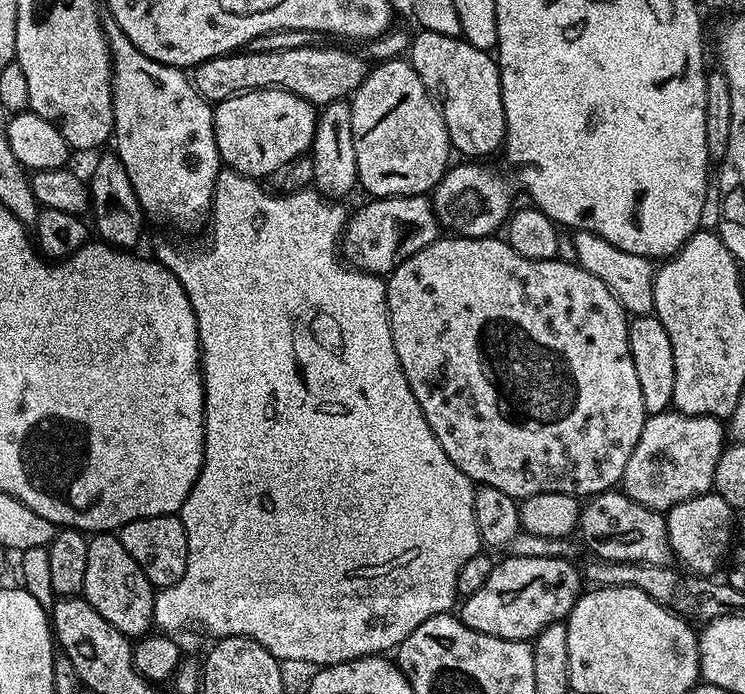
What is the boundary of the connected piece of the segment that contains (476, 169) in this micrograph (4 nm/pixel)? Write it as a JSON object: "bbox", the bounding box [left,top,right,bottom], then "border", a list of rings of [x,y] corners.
{"bbox":[430,162,513,238],"border":[[[460,162],[457,166],[449,167],[443,178],[436,183],[435,188],[430,193],[432,208],[436,211],[436,217],[441,225],[449,233],[457,236],[467,236],[469,238],[488,238],[499,233],[505,227],[510,213],[513,211],[512,196],[508,193],[508,188],[491,172],[488,168],[483,168],[480,162]]]}

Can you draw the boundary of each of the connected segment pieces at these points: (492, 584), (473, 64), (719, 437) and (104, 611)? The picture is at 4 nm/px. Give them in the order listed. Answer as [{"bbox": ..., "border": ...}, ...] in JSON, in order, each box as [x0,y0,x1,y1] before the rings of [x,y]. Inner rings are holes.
[{"bbox":[458,556,582,641],"border":[[[508,556],[493,567],[490,578],[475,594],[463,597],[458,615],[478,634],[531,641],[543,628],[561,623],[571,614],[582,595],[580,584],[581,569],[560,556]]]},{"bbox":[406,30,506,158],"border":[[[423,30],[417,31],[417,36],[413,35],[410,40],[410,47],[406,53],[407,59],[414,66],[414,70],[418,74],[418,78],[422,78],[422,86],[426,86],[426,90],[431,94],[442,114],[444,125],[448,131],[448,142],[453,149],[456,148],[461,152],[464,158],[484,158],[480,156],[488,156],[491,152],[499,153],[504,143],[504,131],[506,130],[506,118],[504,117],[504,107],[502,106],[502,86],[500,85],[500,66],[495,59],[485,49],[475,48],[465,42],[460,36],[447,36],[446,34],[434,34]]]},{"bbox":[622,410,725,513],"border":[[[675,410],[648,416],[642,426],[642,438],[638,438],[638,446],[634,446],[630,462],[626,462],[622,490],[634,502],[652,508],[656,512],[667,513],[668,509],[690,498],[706,496],[713,491],[718,458],[724,453],[725,447],[725,425],[712,416],[687,416]]]},{"bbox":[82,532,157,638],"border":[[[102,532],[89,539],[86,582],[82,596],[83,599],[90,602],[90,606],[94,606],[94,610],[98,610],[98,614],[102,614],[102,618],[106,618],[106,622],[110,622],[110,626],[114,626],[114,630],[118,630],[123,636],[129,638],[139,638],[145,635],[153,627],[152,615],[154,614],[156,593],[157,589],[153,588],[152,583],[146,578],[146,574],[142,574],[142,566],[138,566],[138,562],[134,562],[134,558],[130,558],[126,546],[122,546],[119,535]]]}]

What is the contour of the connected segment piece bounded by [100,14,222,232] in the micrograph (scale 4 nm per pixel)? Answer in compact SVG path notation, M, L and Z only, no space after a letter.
M113 16L100 17L112 56L114 151L130 174L145 217L192 232L207 221L222 161L214 138L214 108L201 96L187 71L146 58Z

